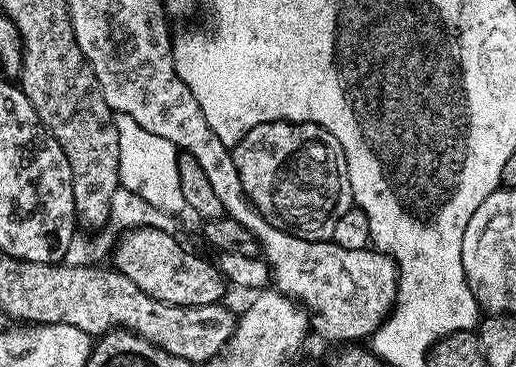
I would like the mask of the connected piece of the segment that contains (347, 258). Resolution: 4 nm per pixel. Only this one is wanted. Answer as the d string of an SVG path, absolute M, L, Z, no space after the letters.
M275 227L265 230L259 230L257 236L261 258L265 259L270 267L273 286L282 295L293 299L295 303L301 303L306 308L313 334L318 334L330 343L342 343L338 345L362 341L373 335L375 329L394 310L394 298L398 294L398 266L390 256L373 249L340 249L340 245L333 241L301 239Z

